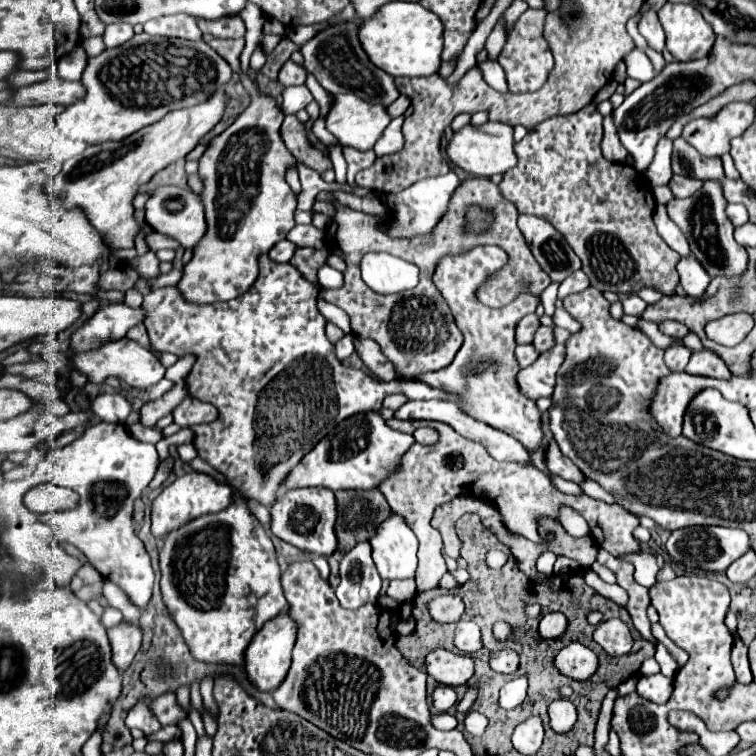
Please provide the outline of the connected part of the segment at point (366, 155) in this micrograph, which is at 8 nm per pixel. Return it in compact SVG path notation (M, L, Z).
M346 148L346 150L344 150L344 158L346 158L346 162L348 162L348 184L356 186L356 172L360 172L360 170L372 166L374 160L376 160L376 154L374 154L374 150L360 152L360 150L354 150L354 148Z

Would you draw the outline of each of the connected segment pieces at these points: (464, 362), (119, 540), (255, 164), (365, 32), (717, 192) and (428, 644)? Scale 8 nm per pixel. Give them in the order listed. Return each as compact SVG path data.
M478 246L462 254L446 254L440 258L432 280L452 308L456 324L464 334L464 344L446 368L418 374L414 380L432 388L440 388L448 394L456 394L460 398L458 406L464 414L514 436L528 452L534 452L540 448L544 436L542 412L538 410L536 402L526 398L518 388L516 374L520 372L520 366L514 354L514 348L518 346L514 328L520 318L536 310L540 298L532 294L520 294L516 300L498 310L484 306L476 298L476 290L506 262L508 254L500 246Z
M100 420L98 424L88 426L72 444L52 448L44 456L42 466L20 482L20 490L28 490L28 486L42 482L52 482L78 492L78 508L48 514L50 530L60 530L60 534L66 534L68 526L68 544L78 548L100 574L118 584L138 608L144 608L150 602L154 572L144 544L134 534L132 504L148 488L158 464L160 460L154 444L132 438L122 424Z
M244 76L244 88L250 94L248 108L216 138L212 138L206 146L206 152L200 158L200 178L202 178L202 192L200 200L206 212L206 234L194 246L192 260L184 266L184 278L180 280L178 288L186 300L194 300L198 304L212 304L216 300L230 300L244 294L258 278L258 258L268 254L268 250L286 238L290 228L294 228L294 210L296 210L296 196L292 194L286 182L286 170L296 168L296 158L288 152L282 136L280 126L284 114L276 100L264 94L250 78Z
M394 2L380 8L370 20L362 22L358 38L362 40L362 48L370 56L372 64L388 72L390 76L430 76L438 72L442 64L442 22L440 18L426 10L422 4L414 2Z
M702 180L702 188L688 198L674 198L666 204L670 220L682 230L686 240L690 242L692 254L702 262L710 276L732 276L742 274L748 264L746 250L734 240L734 226L726 216L726 198L722 192L722 184L718 180Z
M426 608L414 610L414 616L418 620L416 634L398 636L396 646L400 648L402 656L408 662L414 662L420 670L424 670L424 658L428 652L436 648L444 648L446 644L452 644L456 624L442 624L442 622L432 620Z

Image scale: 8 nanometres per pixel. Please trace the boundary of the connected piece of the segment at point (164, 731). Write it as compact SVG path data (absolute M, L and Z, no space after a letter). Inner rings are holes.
M164 726L164 728L160 728L160 732L156 733L153 738L160 742L168 742L172 738L180 738L180 728L178 726Z

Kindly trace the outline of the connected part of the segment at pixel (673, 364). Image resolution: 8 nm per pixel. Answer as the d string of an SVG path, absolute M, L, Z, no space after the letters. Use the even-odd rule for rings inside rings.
M674 344L674 348L666 350L664 360L672 372L684 372L684 368L690 360L690 350L684 344Z

